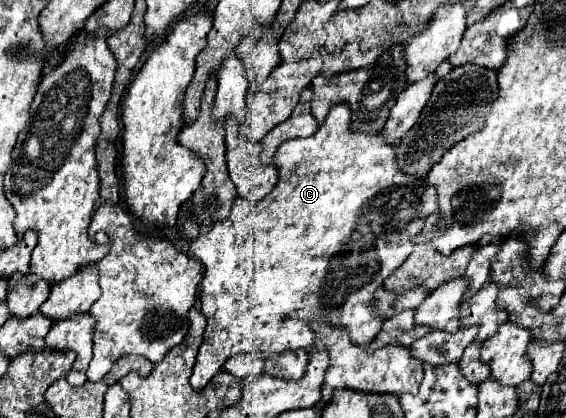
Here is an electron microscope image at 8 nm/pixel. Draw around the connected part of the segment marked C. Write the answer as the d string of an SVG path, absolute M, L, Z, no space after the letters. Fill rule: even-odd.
M340 102L330 108L326 120L312 136L280 144L276 150L278 184L270 194L256 204L236 196L230 216L190 244L190 254L204 264L200 310L208 320L194 374L190 376L194 390L204 388L234 354L272 354L296 348L309 351L322 324L344 324L356 344L374 340L384 324L384 316L374 306L374 292L402 266L400 244L414 244L426 218L438 210L436 190L428 186L428 180L406 174L398 166L396 146L388 144L382 130L376 134L354 132L350 106Z

